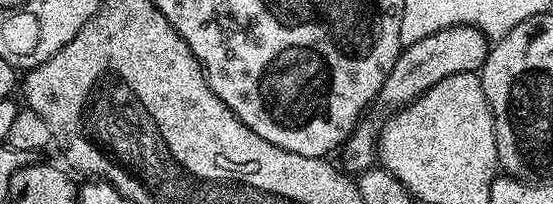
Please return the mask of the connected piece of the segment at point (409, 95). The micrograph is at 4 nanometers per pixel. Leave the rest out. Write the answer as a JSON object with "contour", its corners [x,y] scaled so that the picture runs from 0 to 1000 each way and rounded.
{"contour":[[[843,118],[794,147],[787,167],[772,167],[772,186],[758,186],[758,206],[734,216],[718,275],[707,363],[700,363],[680,505],[703,529],[702,539],[729,529],[734,510],[745,510],[774,431],[801,402],[801,382],[816,363],[868,358],[870,328],[877,319],[884,240],[886,221],[881,211],[879,176],[866,142]]]}

